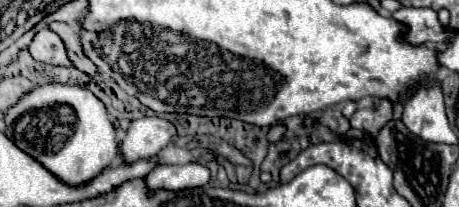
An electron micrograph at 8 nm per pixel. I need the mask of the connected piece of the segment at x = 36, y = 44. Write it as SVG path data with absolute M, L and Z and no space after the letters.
M42 28L40 32L36 32L36 36L32 38L32 42L28 46L28 52L38 62L72 66L70 60L66 58L66 48L64 48L62 40L52 30L48 30L48 28Z

